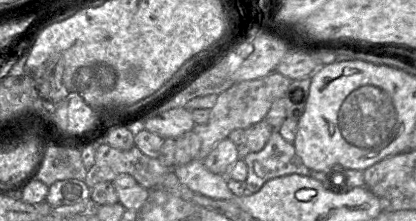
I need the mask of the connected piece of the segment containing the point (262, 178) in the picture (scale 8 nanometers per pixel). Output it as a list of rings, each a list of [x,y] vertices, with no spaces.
[[[274,130],[264,146],[258,152],[242,152],[241,157],[247,165],[247,178],[245,181],[245,195],[258,192],[269,180],[290,174],[310,175],[310,170],[297,155],[294,145],[287,142],[277,130]]]

